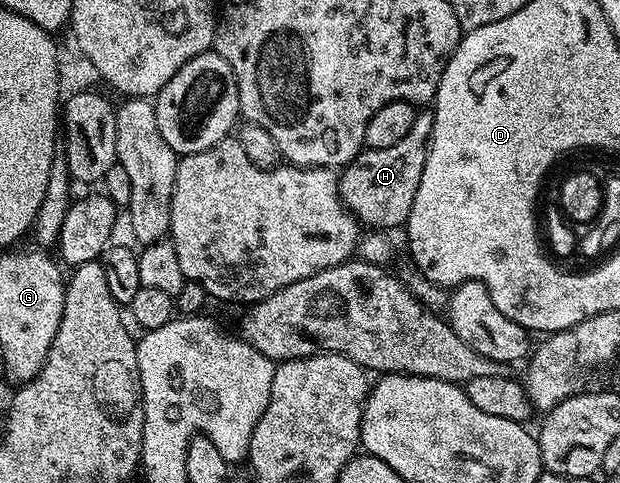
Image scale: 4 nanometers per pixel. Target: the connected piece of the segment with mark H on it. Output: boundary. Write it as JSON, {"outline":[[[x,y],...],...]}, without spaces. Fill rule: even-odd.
{"outline":[[[420,112],[405,139],[393,143],[393,147],[364,148],[348,165],[342,166],[338,174],[339,194],[360,226],[372,225],[369,227],[375,231],[406,226],[409,211],[413,211],[413,199],[417,199],[417,187],[421,187],[432,131],[432,114]]]}

